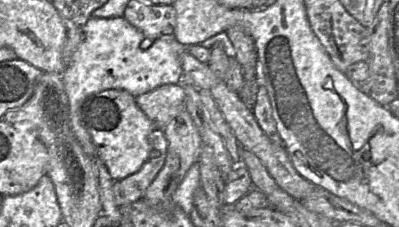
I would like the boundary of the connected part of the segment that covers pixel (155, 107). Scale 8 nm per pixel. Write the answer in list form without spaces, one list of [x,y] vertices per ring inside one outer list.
[[[182,84],[162,85],[135,97],[137,105],[150,119],[154,129],[164,129],[185,108],[185,99]]]

